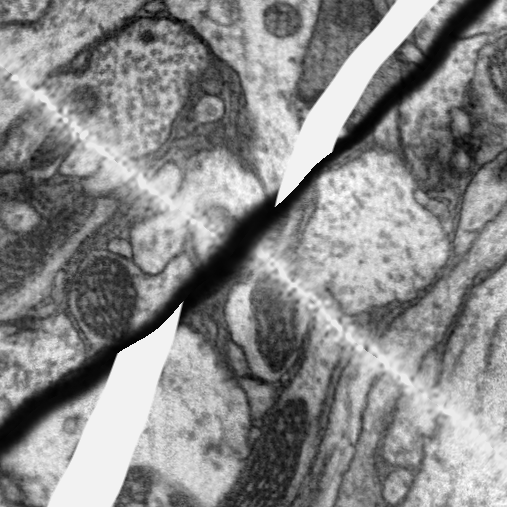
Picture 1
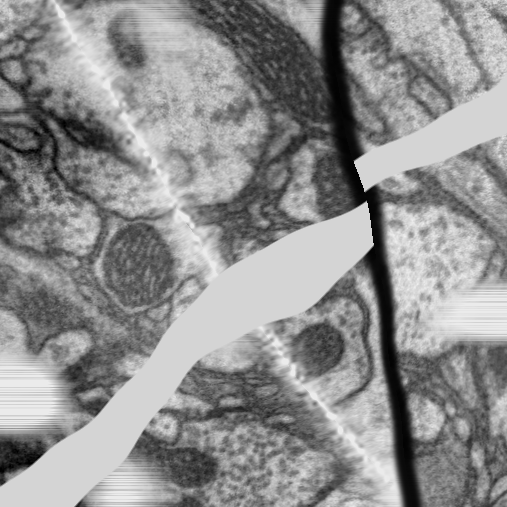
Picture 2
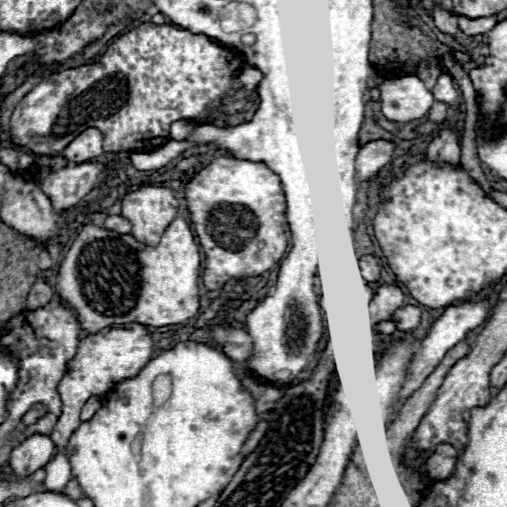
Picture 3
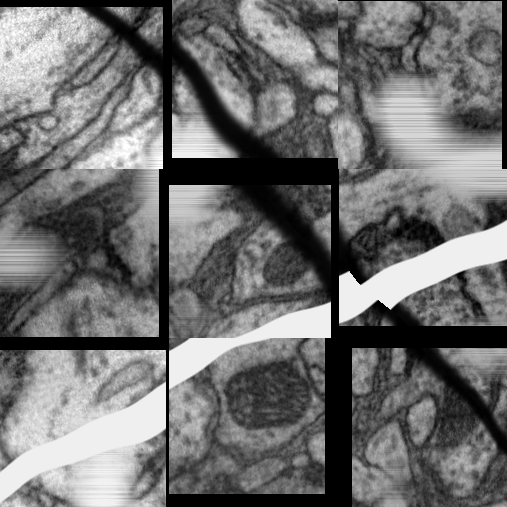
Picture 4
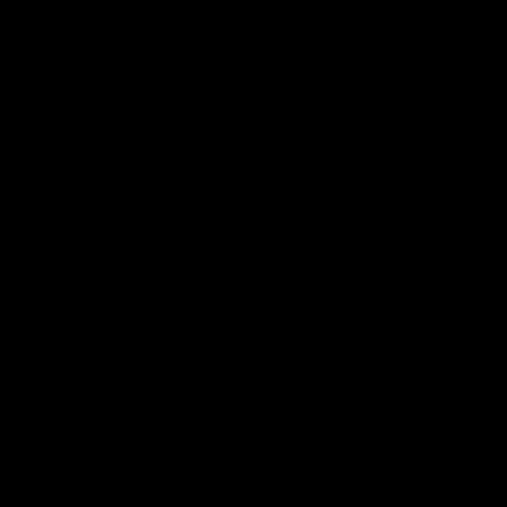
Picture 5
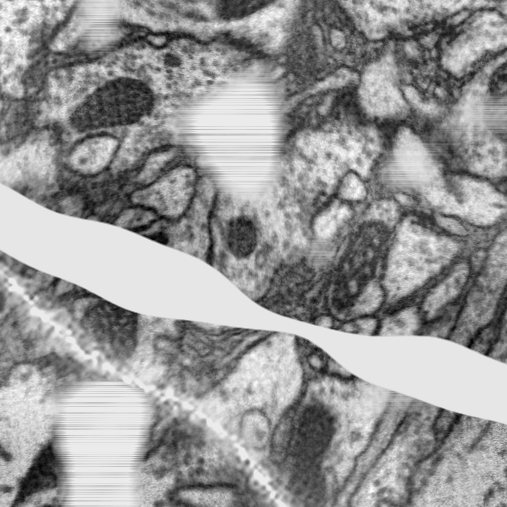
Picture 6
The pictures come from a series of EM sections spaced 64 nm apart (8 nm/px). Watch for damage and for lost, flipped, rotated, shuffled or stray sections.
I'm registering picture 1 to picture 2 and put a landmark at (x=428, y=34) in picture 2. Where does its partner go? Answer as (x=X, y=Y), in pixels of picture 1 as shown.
(x=460, y=449)

